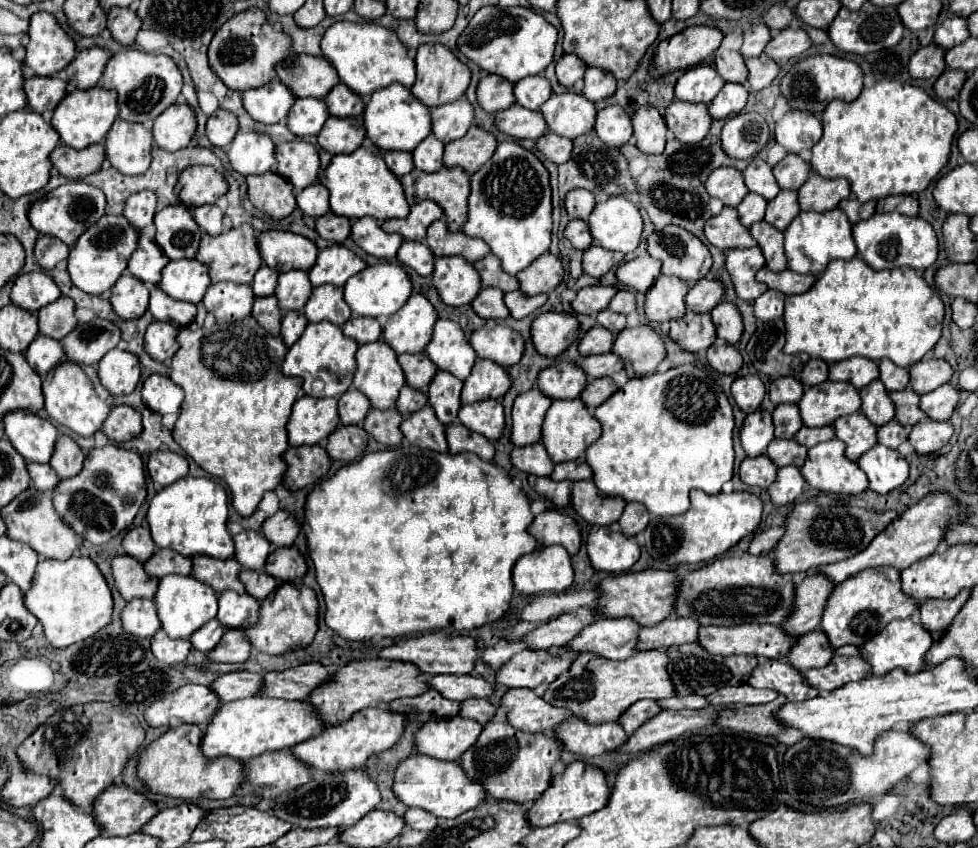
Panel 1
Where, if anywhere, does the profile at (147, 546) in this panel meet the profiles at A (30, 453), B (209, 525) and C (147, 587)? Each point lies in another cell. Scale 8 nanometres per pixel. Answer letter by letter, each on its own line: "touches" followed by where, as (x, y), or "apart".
A: apart
B: touches (151, 534)
C: touches (135, 557)

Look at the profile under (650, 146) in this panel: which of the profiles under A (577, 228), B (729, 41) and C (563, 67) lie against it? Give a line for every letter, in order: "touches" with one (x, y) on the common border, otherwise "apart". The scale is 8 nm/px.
A: apart
B: apart
C: apart

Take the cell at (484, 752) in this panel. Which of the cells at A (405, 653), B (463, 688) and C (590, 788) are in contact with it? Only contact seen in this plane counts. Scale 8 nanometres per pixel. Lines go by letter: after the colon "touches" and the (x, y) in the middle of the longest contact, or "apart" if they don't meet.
A: apart
B: apart
C: touches (541, 794)

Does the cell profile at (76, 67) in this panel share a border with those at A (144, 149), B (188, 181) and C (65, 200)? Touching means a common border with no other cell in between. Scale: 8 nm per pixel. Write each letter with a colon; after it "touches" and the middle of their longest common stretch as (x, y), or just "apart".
A: apart
B: apart
C: apart

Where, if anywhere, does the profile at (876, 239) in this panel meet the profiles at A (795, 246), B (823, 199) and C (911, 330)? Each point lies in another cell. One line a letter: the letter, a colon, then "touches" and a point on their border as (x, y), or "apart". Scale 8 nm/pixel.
A: touches (854, 241)
B: apart
C: touches (887, 268)

